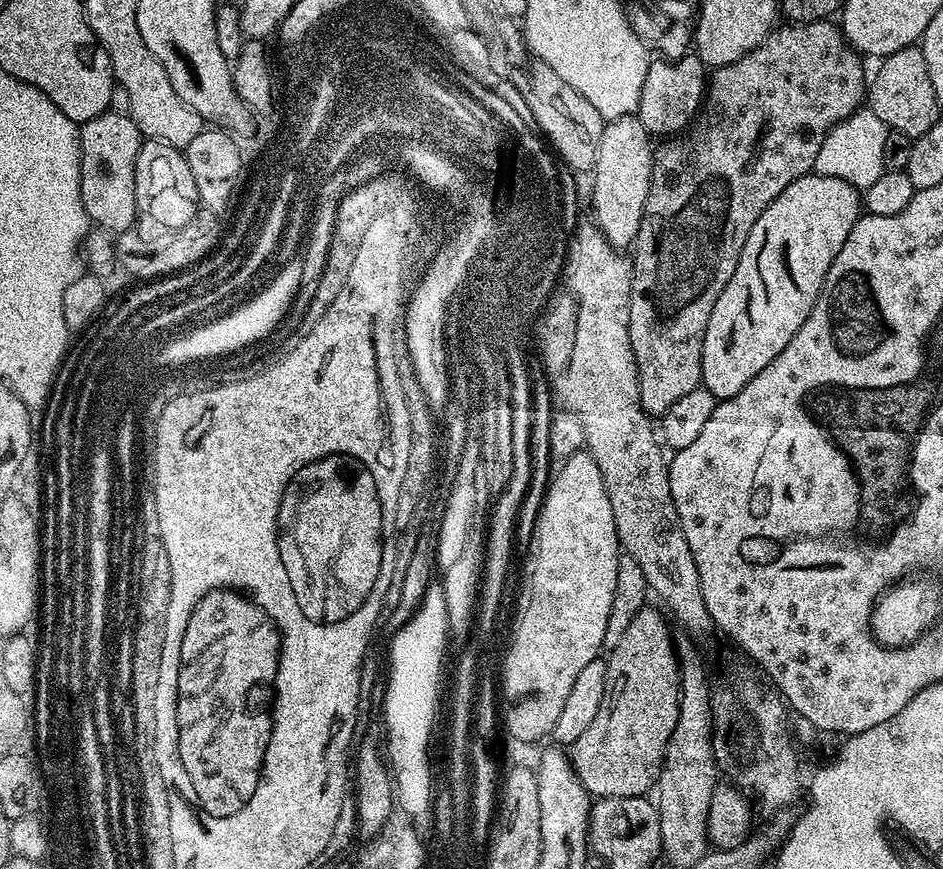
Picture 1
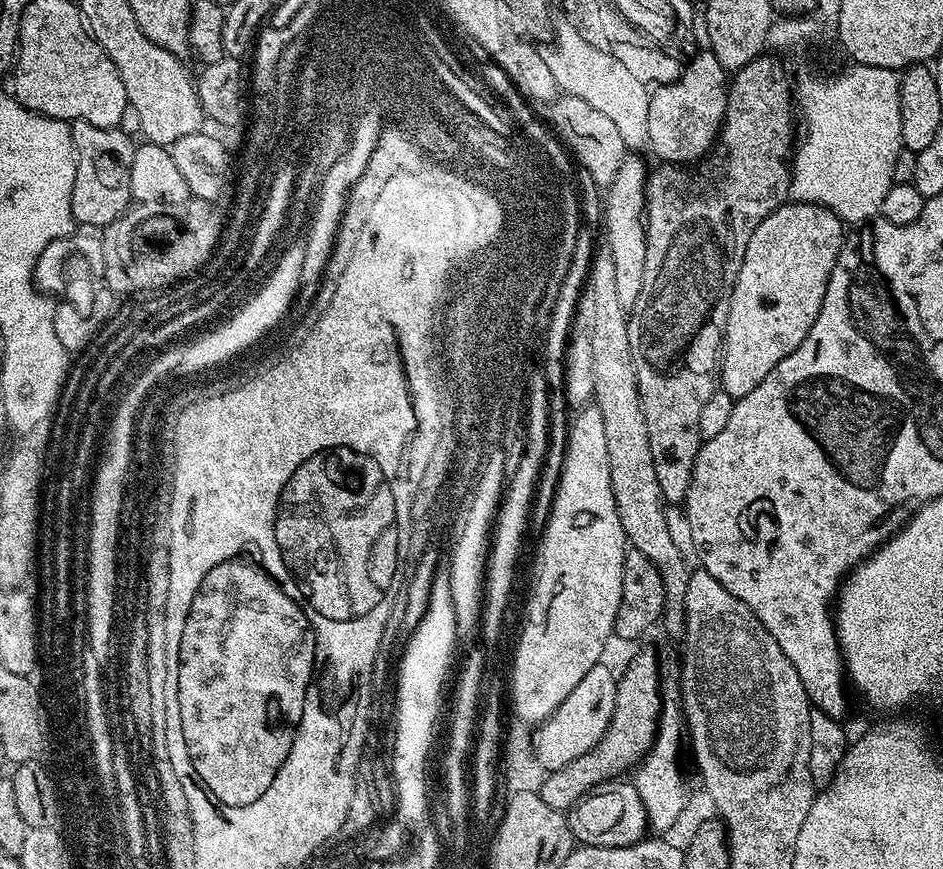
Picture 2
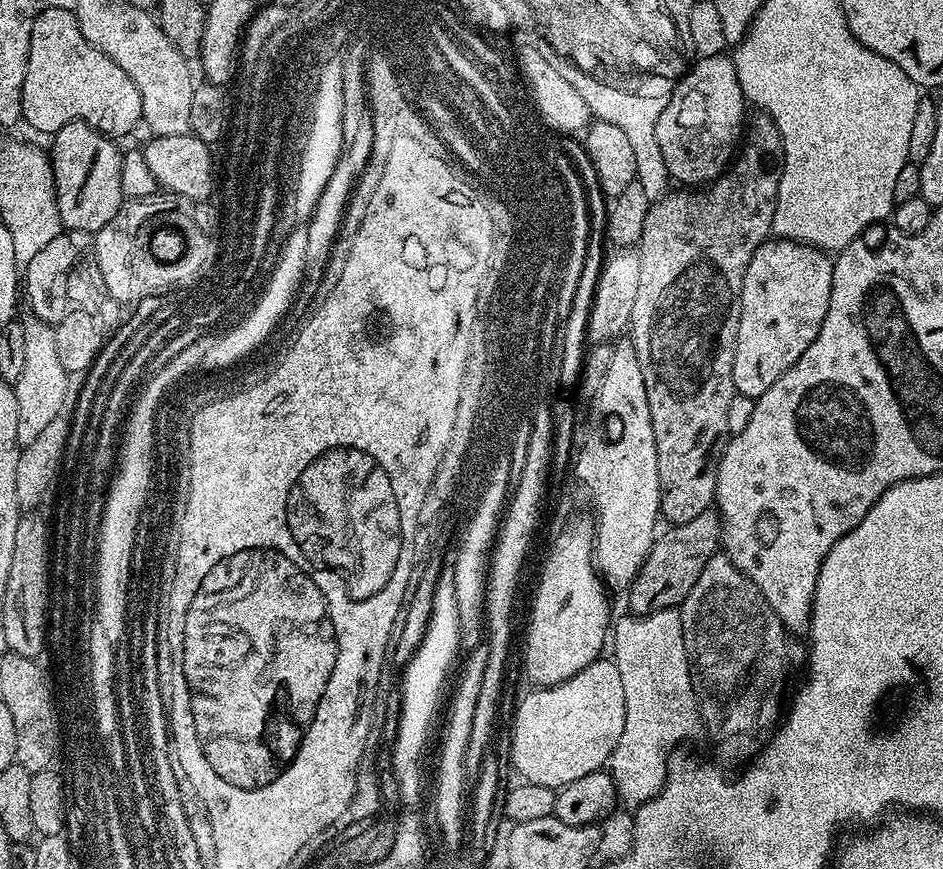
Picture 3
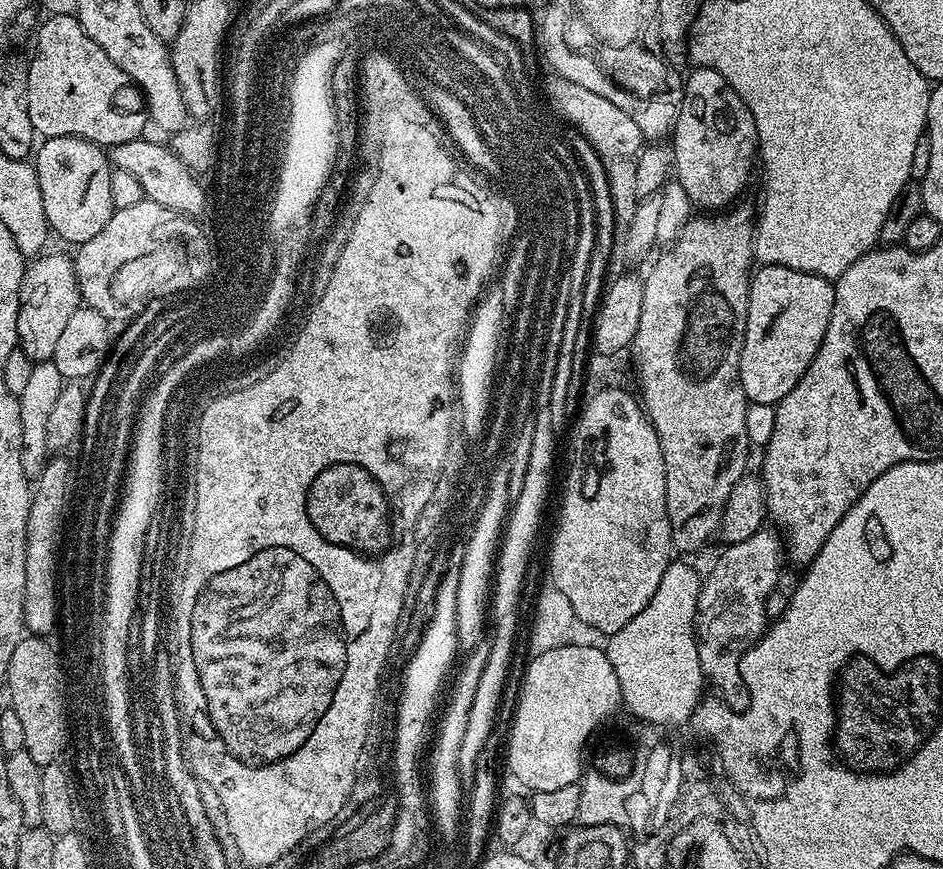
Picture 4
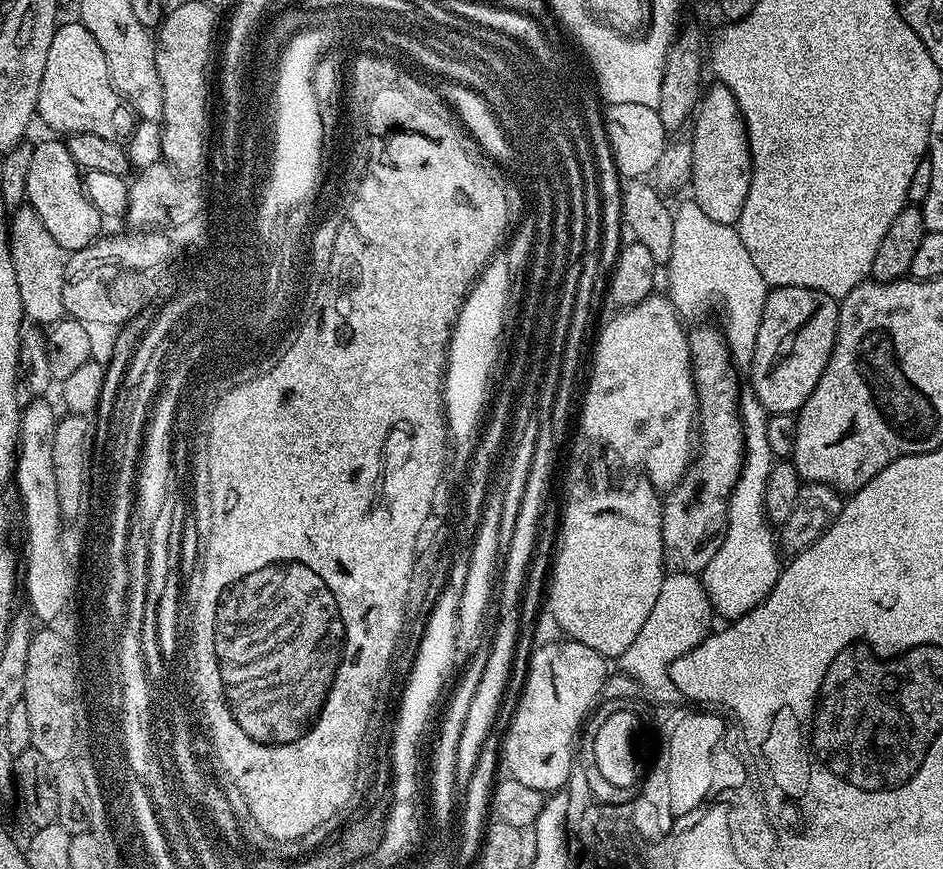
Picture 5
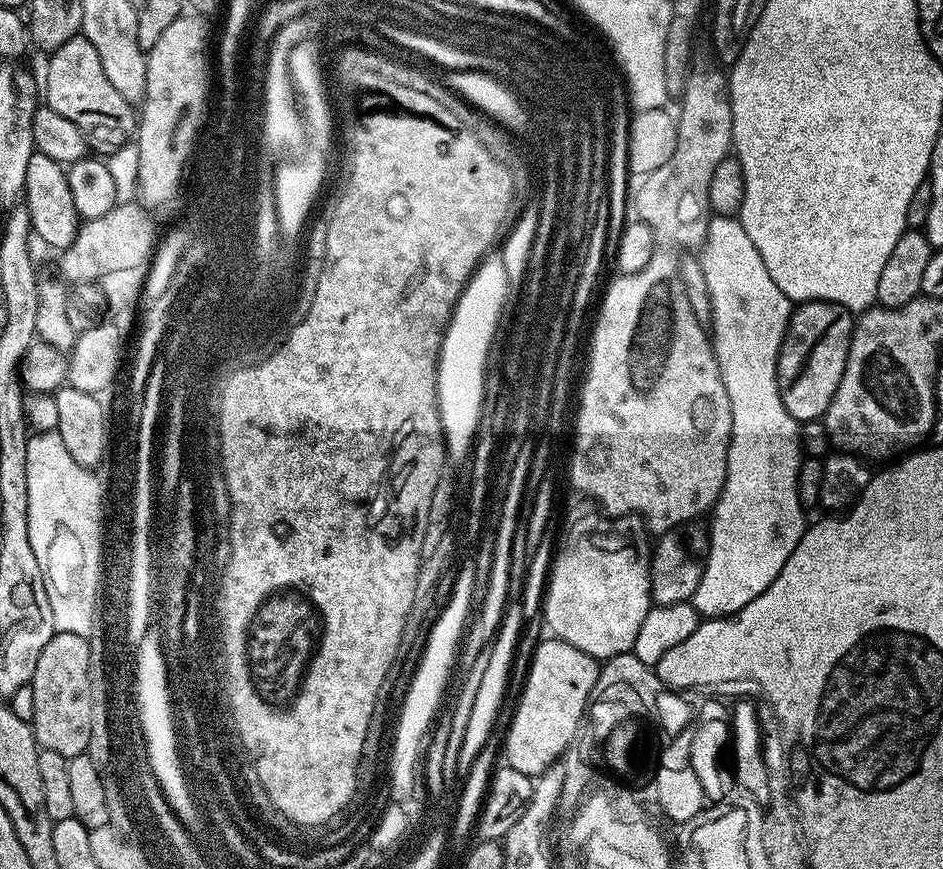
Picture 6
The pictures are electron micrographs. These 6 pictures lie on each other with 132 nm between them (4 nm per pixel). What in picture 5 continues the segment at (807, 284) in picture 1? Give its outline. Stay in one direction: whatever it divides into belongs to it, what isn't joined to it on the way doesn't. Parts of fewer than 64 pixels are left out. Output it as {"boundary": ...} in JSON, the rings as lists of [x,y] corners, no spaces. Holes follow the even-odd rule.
{"boundary":[[[782,286],[769,291],[766,306],[762,312],[762,326],[758,328],[754,358],[750,365],[750,371],[752,371],[751,393],[768,413],[799,413],[806,398],[810,398],[810,394],[814,394],[814,386],[818,386],[818,378],[826,370],[836,345],[839,313],[840,305],[837,297],[825,292],[815,292],[802,286]]]}

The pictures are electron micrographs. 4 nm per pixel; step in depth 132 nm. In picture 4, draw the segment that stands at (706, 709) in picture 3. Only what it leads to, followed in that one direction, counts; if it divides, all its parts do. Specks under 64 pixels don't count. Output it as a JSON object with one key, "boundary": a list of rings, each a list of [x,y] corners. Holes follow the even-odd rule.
{"boundary":[[[761,530],[746,542],[727,545],[716,565],[701,579],[697,596],[696,642],[698,662],[707,683],[716,687],[715,695],[731,708],[743,710],[748,704],[748,688],[740,673],[740,659],[764,636],[770,624],[768,598],[780,580],[782,540]]]}

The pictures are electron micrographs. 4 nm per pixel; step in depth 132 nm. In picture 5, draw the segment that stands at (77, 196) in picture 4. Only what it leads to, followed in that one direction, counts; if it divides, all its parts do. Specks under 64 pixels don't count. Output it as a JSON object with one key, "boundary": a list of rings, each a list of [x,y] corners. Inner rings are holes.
{"boundary":[[[60,138],[52,139],[56,140],[44,140],[40,145],[32,148],[30,174],[26,174],[24,195],[27,207],[33,208],[38,214],[38,218],[42,218],[42,223],[46,225],[46,231],[54,238],[54,242],[58,242],[58,246],[62,246],[65,254],[71,254],[83,248],[89,248],[98,239],[101,235],[102,218],[98,214],[94,202],[90,202],[90,198],[84,193],[82,170],[76,165],[74,158],[70,158],[67,143]]]}

